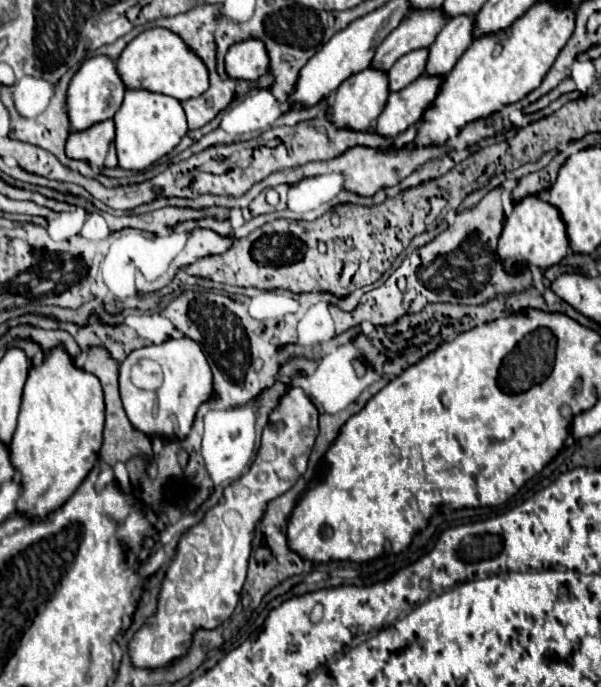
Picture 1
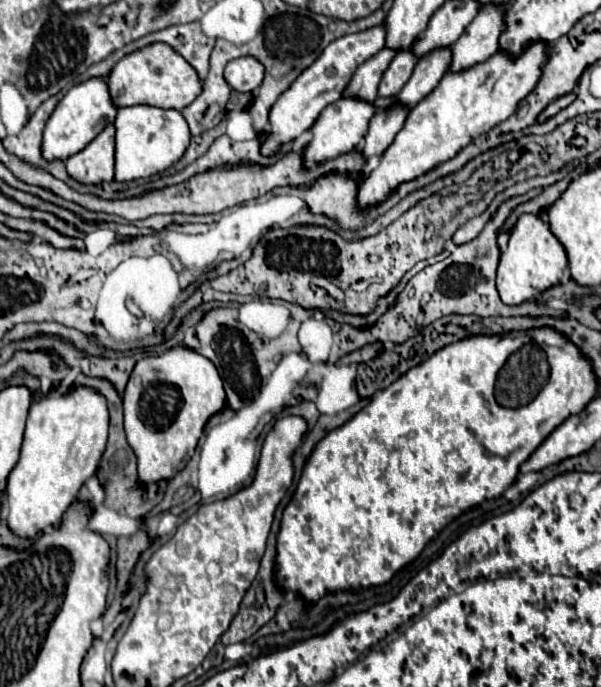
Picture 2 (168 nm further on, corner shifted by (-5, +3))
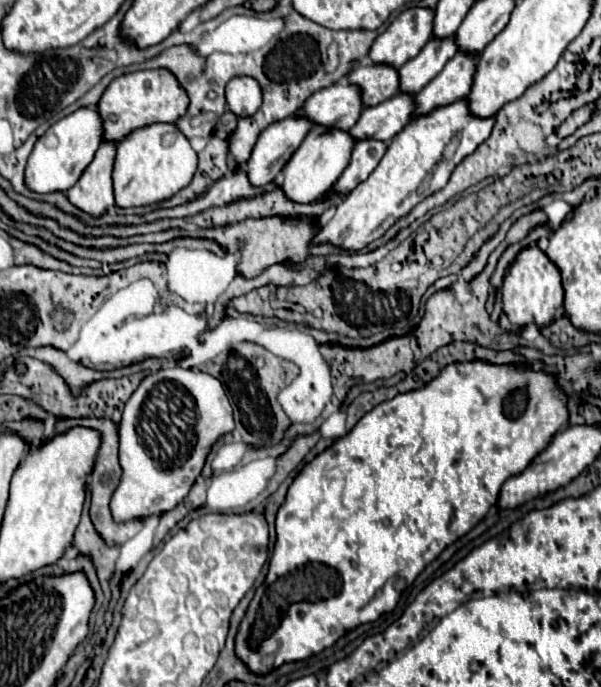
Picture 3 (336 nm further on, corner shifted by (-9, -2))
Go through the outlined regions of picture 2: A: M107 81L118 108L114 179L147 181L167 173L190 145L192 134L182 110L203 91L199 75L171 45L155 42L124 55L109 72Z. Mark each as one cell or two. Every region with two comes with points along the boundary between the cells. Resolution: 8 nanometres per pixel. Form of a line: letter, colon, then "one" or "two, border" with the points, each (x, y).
A: two, border (118, 108), (130, 104), (143, 103), (163, 108), (176, 108), (181, 111)

